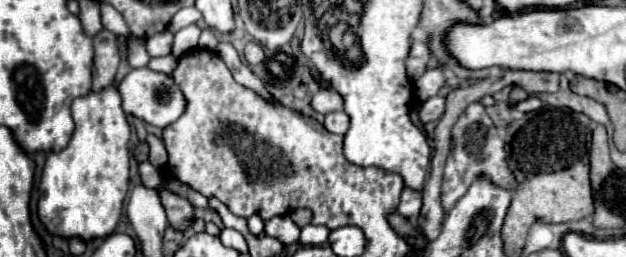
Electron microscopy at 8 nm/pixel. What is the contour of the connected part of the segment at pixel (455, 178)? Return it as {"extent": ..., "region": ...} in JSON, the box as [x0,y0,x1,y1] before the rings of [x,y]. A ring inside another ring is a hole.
{"extent":[442,102,514,210],"region":[[[478,102],[468,104],[468,108],[460,114],[452,128],[452,146],[444,168],[444,180],[442,180],[442,206],[444,210],[450,210],[460,196],[468,190],[468,186],[478,176],[488,176],[494,184],[502,188],[514,188],[514,176],[510,174],[506,166],[506,152],[504,152],[504,140],[498,136],[494,122],[486,114],[486,108]]]}

